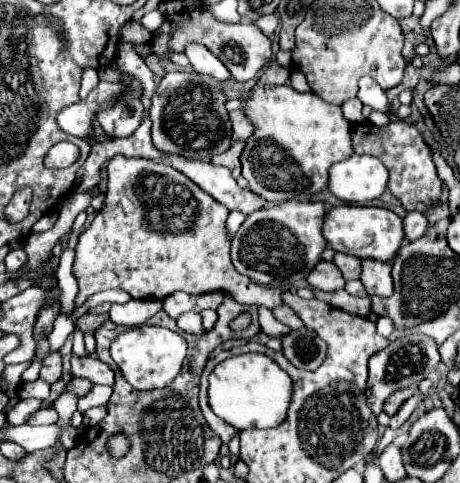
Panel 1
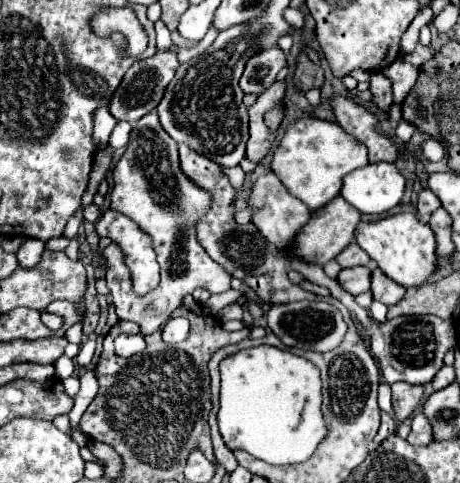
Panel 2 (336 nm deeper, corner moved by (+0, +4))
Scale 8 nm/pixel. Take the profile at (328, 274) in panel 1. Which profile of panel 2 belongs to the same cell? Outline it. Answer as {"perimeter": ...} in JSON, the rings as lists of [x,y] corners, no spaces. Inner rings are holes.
{"perimeter":[[[353,266],[353,268],[343,268],[337,276],[339,284],[343,290],[349,294],[357,296],[361,292],[367,292],[371,286],[371,272],[367,266]]]}

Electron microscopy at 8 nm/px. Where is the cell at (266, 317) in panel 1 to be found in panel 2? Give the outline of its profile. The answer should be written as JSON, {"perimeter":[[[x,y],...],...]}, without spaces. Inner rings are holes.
{"perimeter":[[[155,112],[145,114],[133,126],[127,150],[113,168],[113,182],[111,208],[127,214],[153,236],[153,248],[161,266],[159,286],[147,296],[137,296],[133,292],[133,280],[127,274],[127,266],[123,266],[123,252],[119,248],[103,250],[107,264],[105,280],[111,290],[119,320],[137,322],[141,326],[141,336],[147,336],[169,320],[169,314],[181,304],[185,294],[193,294],[197,288],[205,288],[211,294],[231,288],[231,274],[211,260],[195,238],[195,220],[207,212],[211,196],[205,190],[193,186],[185,174],[181,174],[177,162],[177,144],[173,138],[169,138],[169,134],[165,134],[165,130],[161,130]]]}

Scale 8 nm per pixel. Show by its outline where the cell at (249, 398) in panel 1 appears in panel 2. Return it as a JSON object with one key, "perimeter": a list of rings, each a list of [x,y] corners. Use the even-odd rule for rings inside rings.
{"perimeter":[[[255,346],[227,356],[221,362],[219,432],[225,444],[247,450],[269,464],[305,462],[325,438],[321,414],[319,370],[305,358],[275,348]]]}

